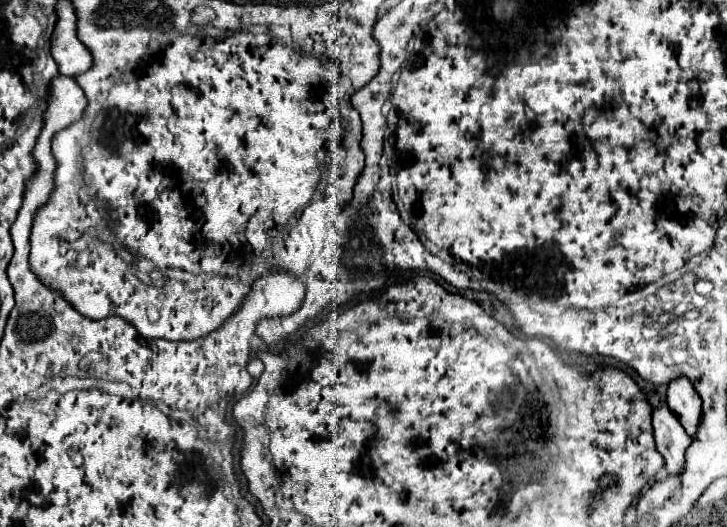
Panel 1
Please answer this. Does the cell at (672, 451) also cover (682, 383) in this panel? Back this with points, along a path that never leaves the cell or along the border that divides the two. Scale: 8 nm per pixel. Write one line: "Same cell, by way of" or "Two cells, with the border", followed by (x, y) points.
Two cells, with the border (666, 403), (671, 412), (677, 415), (684, 431), (693, 438)

